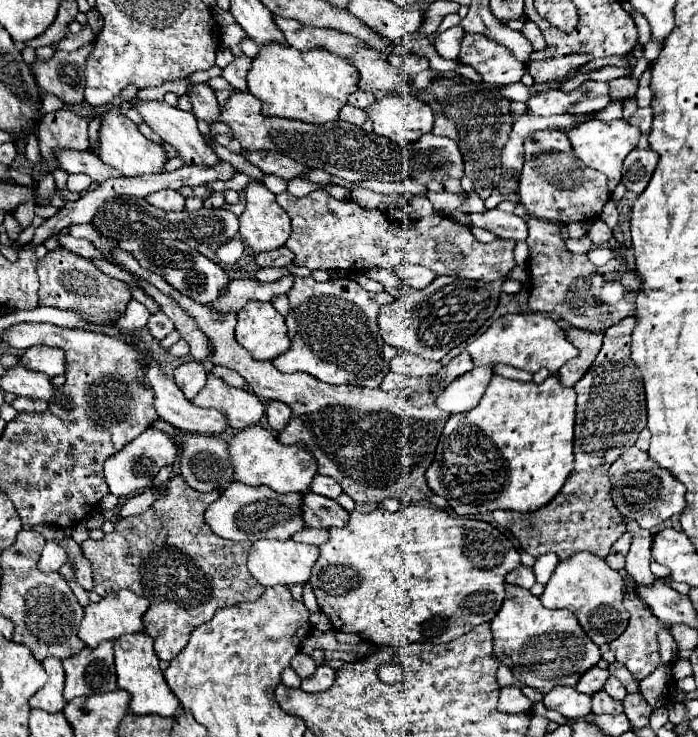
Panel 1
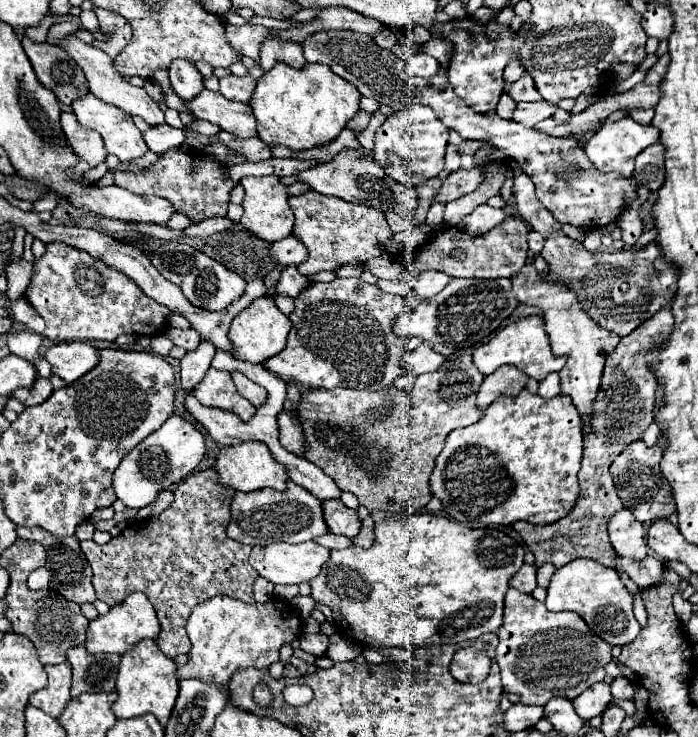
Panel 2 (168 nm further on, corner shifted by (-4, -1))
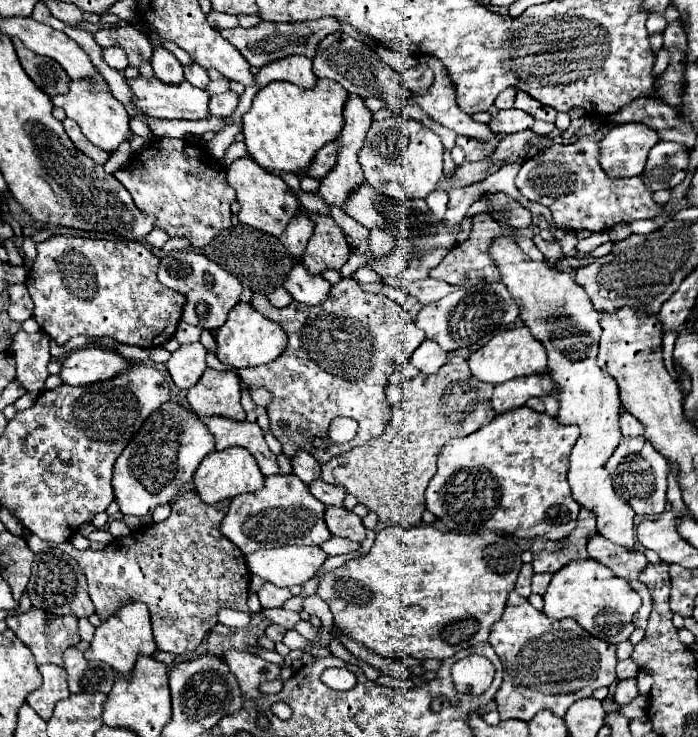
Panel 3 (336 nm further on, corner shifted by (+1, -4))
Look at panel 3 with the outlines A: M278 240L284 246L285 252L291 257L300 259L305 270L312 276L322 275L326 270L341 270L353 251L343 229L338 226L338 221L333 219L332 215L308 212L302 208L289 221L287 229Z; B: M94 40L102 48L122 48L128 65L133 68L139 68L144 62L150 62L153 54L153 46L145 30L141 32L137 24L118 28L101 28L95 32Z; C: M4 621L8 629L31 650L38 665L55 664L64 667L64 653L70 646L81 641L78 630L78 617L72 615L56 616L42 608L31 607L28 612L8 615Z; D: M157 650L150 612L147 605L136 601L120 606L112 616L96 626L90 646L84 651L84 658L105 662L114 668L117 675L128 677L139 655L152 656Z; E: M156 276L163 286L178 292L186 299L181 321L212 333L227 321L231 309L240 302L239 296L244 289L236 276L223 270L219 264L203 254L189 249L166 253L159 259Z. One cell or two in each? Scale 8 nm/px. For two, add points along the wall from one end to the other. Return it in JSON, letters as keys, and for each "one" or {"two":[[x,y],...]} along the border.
{"A":{"two":[[299,212],[313,224],[310,238],[300,258]]},"B":"one","C":"one","D":"one","E":"one"}

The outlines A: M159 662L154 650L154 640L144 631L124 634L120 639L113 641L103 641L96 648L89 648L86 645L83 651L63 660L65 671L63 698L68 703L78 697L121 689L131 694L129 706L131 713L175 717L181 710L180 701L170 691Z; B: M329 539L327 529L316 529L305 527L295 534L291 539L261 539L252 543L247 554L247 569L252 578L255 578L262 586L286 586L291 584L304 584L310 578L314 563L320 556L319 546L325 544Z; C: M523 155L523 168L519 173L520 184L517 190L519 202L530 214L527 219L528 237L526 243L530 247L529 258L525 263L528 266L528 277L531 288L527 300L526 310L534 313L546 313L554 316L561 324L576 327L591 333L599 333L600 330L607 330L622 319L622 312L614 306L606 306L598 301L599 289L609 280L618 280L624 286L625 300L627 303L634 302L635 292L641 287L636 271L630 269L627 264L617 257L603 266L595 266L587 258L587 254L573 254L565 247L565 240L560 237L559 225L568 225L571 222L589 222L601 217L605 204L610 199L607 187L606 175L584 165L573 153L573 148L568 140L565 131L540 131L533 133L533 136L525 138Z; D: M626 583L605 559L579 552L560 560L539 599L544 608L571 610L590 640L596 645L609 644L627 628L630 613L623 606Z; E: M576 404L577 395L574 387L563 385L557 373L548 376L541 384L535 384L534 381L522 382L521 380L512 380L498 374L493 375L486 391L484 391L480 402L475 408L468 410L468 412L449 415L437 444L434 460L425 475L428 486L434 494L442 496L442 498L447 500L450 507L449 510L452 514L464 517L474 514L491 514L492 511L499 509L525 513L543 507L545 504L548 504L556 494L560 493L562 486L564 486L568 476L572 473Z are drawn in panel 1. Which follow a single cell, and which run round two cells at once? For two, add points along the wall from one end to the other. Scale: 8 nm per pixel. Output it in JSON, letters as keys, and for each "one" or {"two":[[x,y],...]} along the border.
{"A":{"two":[[113,641],[112,653],[117,688]]},"B":{"two":[[291,539],[305,543],[318,547]]},"C":{"two":[[530,217],[540,217],[548,221],[554,221],[558,225]]},"D":"one","E":"one"}

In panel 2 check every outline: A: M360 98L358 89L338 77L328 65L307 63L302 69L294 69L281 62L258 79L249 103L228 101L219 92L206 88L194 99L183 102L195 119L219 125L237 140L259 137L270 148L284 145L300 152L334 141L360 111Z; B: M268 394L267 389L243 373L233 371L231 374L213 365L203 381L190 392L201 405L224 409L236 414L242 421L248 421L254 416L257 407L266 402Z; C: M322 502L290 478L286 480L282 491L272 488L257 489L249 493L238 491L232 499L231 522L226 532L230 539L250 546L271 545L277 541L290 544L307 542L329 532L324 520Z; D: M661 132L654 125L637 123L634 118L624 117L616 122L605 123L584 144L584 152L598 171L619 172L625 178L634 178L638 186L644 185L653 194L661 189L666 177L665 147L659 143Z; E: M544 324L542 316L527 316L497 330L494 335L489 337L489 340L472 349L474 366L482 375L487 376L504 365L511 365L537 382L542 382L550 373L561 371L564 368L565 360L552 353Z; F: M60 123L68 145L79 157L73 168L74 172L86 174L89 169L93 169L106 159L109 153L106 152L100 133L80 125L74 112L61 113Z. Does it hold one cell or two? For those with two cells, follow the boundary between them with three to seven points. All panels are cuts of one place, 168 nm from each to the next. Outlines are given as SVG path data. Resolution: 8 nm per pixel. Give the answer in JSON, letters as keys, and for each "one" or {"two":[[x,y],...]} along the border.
{"A":{"two":[[249,103],[256,122],[255,131],[257,136]]},"B":{"two":[[231,374],[231,379],[237,391],[256,408]]},"C":"one","D":{"two":[[658,142],[656,141],[647,146],[634,159],[633,177]]},"E":"one","F":"one"}

